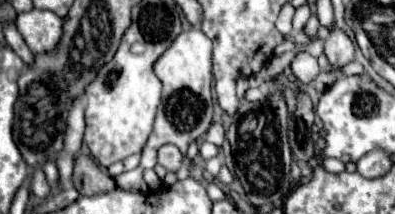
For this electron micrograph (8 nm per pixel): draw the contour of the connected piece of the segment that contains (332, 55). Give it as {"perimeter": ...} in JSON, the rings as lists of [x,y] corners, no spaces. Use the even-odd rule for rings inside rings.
{"perimeter":[[[333,29],[325,41],[325,55],[333,67],[343,67],[353,59],[353,43],[345,31]]]}

